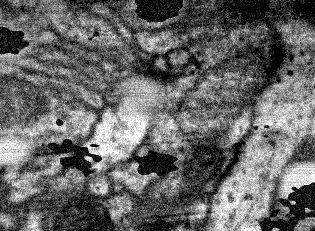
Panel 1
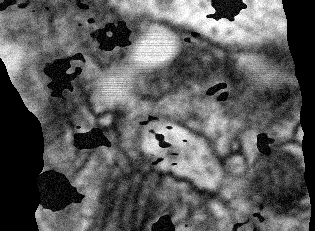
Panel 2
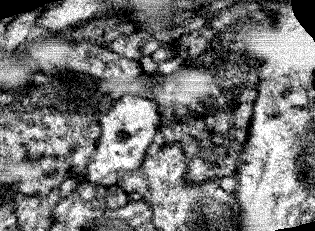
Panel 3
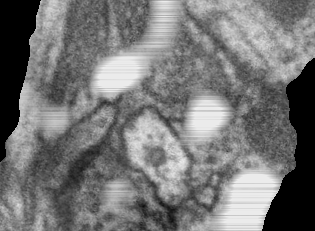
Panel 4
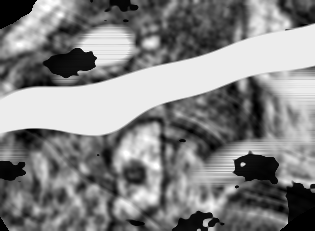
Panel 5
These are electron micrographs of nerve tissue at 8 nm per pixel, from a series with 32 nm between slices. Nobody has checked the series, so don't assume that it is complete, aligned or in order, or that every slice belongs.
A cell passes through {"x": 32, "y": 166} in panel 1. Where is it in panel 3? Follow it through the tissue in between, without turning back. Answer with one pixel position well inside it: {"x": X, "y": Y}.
{"x": 35, "y": 216}

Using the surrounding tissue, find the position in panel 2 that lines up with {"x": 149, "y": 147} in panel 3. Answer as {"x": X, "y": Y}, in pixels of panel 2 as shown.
{"x": 188, "y": 127}

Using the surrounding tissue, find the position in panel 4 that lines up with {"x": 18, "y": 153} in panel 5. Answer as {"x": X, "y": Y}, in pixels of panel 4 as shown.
{"x": 66, "y": 226}

